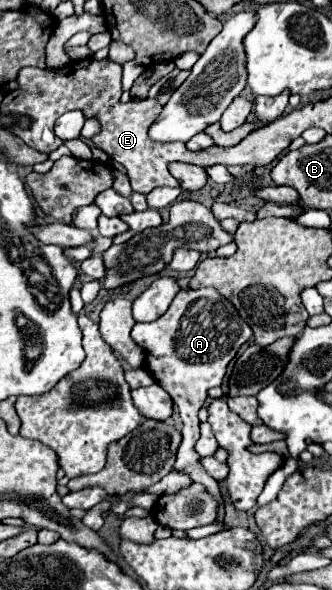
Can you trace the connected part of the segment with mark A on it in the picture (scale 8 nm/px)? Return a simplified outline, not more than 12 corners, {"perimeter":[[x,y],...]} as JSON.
{"perimeter":[[216,288],[138,322],[146,368],[180,408],[176,464],[222,502],[194,452],[208,390],[252,328]]}

